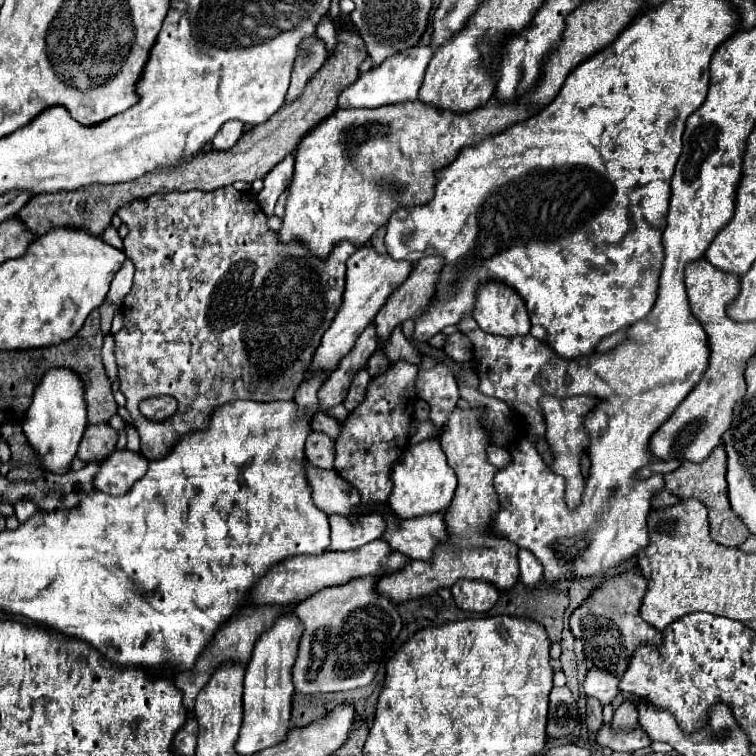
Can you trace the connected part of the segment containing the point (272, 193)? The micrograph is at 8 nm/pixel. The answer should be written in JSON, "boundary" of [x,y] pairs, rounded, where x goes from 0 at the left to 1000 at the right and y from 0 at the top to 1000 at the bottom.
{"boundary":[[[378,206],[370,217],[365,217],[349,235],[349,251],[341,257],[341,270],[352,286],[362,283],[362,270],[368,259],[381,249],[389,230],[389,209]]]}

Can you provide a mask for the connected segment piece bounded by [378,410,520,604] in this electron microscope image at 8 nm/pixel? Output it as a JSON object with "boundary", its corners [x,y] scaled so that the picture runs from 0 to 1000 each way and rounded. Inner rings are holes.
{"boundary":[[[601,542],[590,556],[579,582],[593,606],[593,616],[606,632],[606,646],[590,680],[593,714],[574,725],[574,738],[542,741],[534,751],[500,767],[500,783],[519,791],[524,799],[566,788],[582,778],[595,778],[614,765],[640,767],[656,778],[672,780],[688,762],[685,722],[651,704],[651,683],[661,675],[661,661],[653,648],[653,627],[659,619],[651,616],[643,603],[648,579],[640,566],[638,548],[632,542]]]}

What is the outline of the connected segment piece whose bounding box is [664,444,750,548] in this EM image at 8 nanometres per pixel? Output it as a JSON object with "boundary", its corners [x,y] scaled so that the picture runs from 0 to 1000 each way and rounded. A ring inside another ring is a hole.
{"boundary":[[[955,587],[947,590],[947,595],[942,595],[942,601],[931,611],[926,611],[926,614],[905,611],[897,622],[878,627],[878,643],[886,653],[892,653],[897,659],[921,659],[937,672],[939,709],[944,717],[974,725],[992,709],[984,690],[979,690],[979,685],[966,675],[963,640],[960,640],[960,598],[958,598]]]}

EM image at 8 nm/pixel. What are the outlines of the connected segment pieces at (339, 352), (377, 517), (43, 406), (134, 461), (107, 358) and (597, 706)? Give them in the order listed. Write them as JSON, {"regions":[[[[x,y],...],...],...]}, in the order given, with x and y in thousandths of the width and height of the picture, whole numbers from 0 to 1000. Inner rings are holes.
{"regions":[[[[484,323],[479,328],[471,328],[471,333],[460,341],[458,347],[460,357],[458,357],[458,384],[452,392],[452,405],[442,421],[442,426],[437,429],[437,434],[431,437],[426,455],[421,458],[415,476],[410,481],[410,489],[405,492],[405,500],[410,495],[421,495],[421,492],[439,492],[450,474],[466,463],[471,447],[479,442],[479,437],[484,431],[489,431],[489,426],[495,426],[500,410],[505,410],[505,405],[511,402],[511,394],[516,394],[516,389],[542,365],[542,357],[548,354],[548,347],[521,347],[521,341],[516,341],[513,336],[500,336],[495,331],[495,325]]],[[[476,680],[463,688],[458,683],[437,683],[439,696],[439,717],[434,728],[468,728],[505,709],[511,701],[511,690],[505,680]]],[[[87,487],[63,489],[56,505],[50,508],[45,529],[34,545],[34,556],[29,558],[32,577],[40,593],[53,603],[56,619],[74,627],[93,624],[111,566],[114,566],[114,529],[103,495]]],[[[151,595],[146,606],[140,606],[132,614],[130,627],[124,630],[127,648],[146,653],[146,656],[161,656],[177,643],[180,635],[185,635],[196,622],[196,608],[188,601],[177,601],[172,595]]],[[[143,442],[138,447],[138,458],[135,458],[135,479],[143,495],[143,503],[151,505],[153,503],[153,476],[151,476],[151,447],[148,442]]],[[[778,923],[775,929],[775,958],[780,968],[791,968],[796,963],[796,931],[788,923]]]]}

